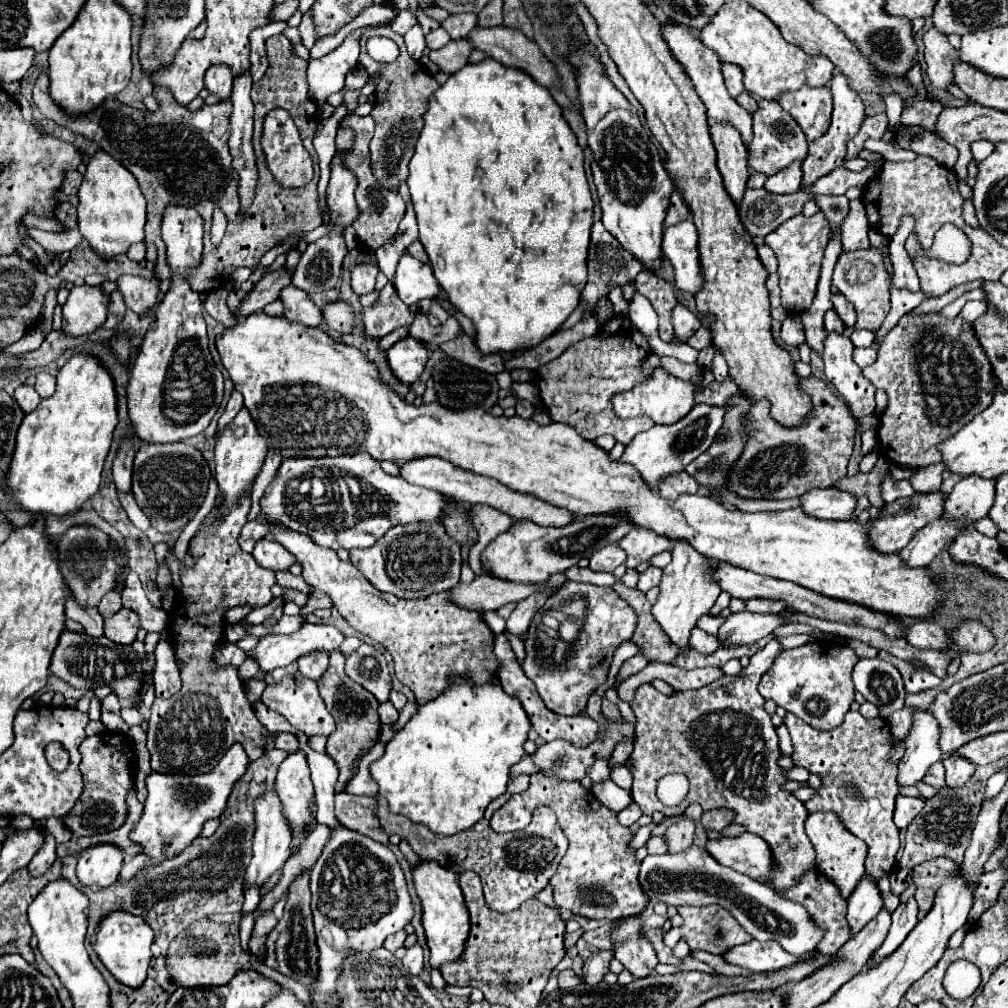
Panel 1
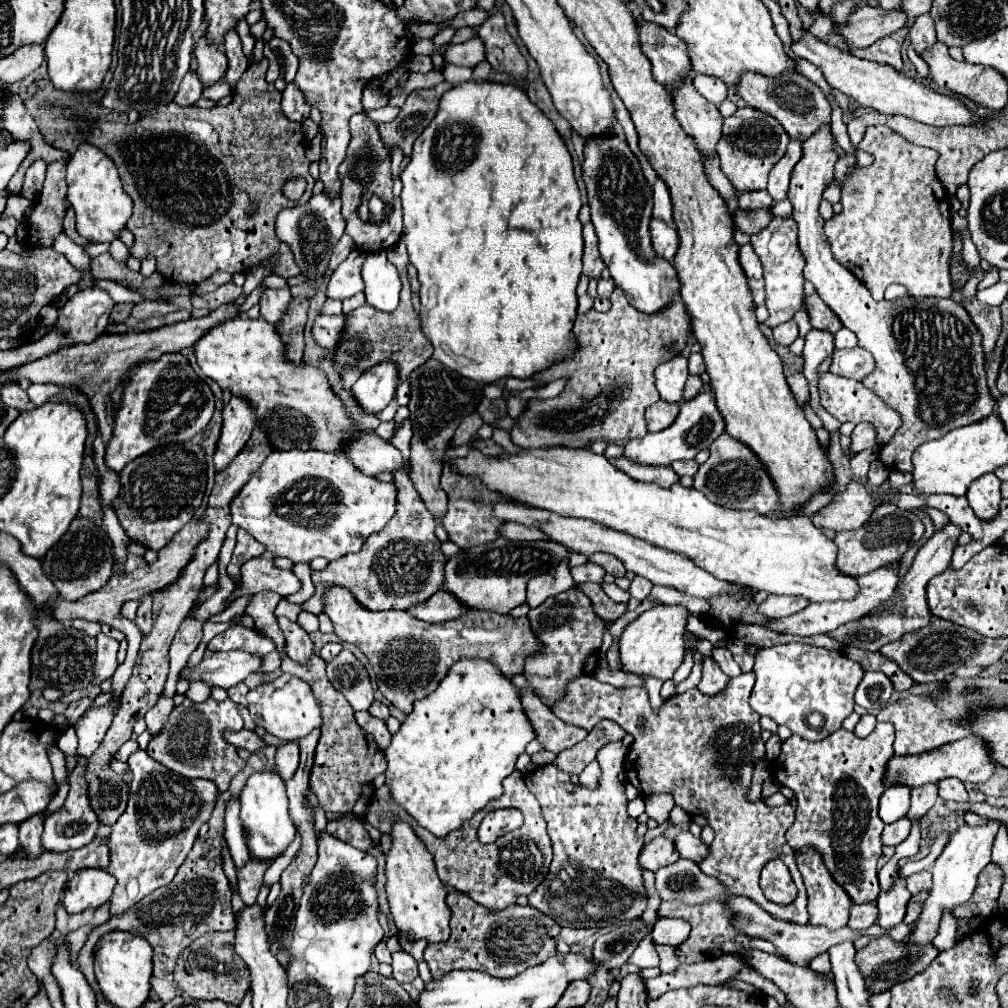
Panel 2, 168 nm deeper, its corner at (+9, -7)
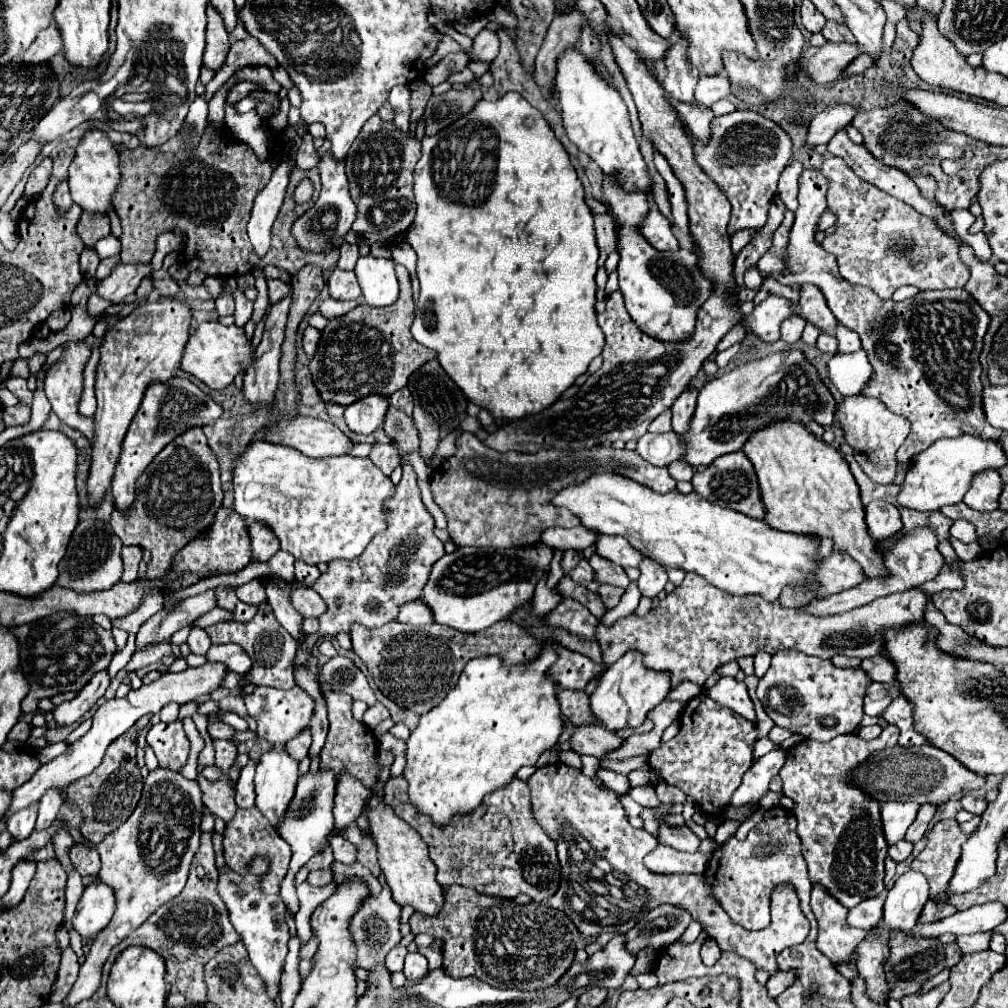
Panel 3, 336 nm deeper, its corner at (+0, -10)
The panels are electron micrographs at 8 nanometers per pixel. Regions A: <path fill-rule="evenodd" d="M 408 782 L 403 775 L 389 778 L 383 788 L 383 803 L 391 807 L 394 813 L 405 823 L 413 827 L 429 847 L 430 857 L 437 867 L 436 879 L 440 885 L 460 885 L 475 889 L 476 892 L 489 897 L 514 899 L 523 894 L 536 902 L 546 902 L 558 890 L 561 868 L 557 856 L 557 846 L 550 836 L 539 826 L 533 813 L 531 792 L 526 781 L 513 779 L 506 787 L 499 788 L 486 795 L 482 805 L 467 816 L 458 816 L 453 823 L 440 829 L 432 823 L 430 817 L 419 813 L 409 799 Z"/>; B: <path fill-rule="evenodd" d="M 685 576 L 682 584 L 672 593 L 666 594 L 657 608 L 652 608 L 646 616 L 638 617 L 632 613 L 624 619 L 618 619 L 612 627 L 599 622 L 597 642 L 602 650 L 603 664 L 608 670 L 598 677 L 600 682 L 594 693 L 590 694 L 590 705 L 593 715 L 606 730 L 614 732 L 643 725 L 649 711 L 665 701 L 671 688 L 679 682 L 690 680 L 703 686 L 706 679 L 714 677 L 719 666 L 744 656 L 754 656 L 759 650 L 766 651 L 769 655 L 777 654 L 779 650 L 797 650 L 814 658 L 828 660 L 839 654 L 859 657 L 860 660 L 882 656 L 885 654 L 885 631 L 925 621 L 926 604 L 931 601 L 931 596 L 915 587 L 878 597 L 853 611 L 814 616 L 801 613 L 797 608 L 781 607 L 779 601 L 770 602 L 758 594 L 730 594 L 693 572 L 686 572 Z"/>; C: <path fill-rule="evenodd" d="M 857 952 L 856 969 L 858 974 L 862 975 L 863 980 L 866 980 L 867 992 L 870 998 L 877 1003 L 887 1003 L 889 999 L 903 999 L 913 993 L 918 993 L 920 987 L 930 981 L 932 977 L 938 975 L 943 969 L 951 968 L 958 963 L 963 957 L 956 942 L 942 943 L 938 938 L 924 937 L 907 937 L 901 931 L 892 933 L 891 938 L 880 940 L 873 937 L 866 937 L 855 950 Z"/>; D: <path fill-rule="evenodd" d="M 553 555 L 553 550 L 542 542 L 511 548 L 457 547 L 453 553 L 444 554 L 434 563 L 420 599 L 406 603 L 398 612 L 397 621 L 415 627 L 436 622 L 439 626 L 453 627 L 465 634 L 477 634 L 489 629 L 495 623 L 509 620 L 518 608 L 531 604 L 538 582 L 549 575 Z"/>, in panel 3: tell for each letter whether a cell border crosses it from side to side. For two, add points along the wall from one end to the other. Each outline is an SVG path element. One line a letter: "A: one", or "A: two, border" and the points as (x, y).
A: one
B: two, border (607, 666), (628, 650), (638, 650), (647, 666), (670, 673), (671, 687)
C: two, border (888, 941), (888, 955), (884, 962), (884, 978), (888, 987), (886, 993), (888, 999)
D: two, border (419, 599), (430, 609), (434, 622)

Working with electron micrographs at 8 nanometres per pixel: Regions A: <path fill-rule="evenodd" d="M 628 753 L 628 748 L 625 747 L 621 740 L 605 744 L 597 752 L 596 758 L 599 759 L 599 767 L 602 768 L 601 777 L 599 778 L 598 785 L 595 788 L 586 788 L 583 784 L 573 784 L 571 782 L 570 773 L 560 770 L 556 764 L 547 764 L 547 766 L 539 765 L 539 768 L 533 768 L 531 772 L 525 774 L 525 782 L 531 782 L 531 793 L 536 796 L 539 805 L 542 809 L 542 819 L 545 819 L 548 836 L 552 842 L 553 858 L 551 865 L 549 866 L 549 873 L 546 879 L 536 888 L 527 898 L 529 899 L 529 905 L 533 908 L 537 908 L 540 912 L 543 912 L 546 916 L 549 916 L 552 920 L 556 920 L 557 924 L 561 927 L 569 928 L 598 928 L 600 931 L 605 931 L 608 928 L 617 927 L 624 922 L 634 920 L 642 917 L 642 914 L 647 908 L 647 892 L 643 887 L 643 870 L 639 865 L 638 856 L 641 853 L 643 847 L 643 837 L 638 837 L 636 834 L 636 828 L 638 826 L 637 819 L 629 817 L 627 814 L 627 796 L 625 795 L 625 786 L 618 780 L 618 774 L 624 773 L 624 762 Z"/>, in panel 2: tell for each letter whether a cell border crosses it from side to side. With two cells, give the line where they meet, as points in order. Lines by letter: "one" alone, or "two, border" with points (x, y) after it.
A: one

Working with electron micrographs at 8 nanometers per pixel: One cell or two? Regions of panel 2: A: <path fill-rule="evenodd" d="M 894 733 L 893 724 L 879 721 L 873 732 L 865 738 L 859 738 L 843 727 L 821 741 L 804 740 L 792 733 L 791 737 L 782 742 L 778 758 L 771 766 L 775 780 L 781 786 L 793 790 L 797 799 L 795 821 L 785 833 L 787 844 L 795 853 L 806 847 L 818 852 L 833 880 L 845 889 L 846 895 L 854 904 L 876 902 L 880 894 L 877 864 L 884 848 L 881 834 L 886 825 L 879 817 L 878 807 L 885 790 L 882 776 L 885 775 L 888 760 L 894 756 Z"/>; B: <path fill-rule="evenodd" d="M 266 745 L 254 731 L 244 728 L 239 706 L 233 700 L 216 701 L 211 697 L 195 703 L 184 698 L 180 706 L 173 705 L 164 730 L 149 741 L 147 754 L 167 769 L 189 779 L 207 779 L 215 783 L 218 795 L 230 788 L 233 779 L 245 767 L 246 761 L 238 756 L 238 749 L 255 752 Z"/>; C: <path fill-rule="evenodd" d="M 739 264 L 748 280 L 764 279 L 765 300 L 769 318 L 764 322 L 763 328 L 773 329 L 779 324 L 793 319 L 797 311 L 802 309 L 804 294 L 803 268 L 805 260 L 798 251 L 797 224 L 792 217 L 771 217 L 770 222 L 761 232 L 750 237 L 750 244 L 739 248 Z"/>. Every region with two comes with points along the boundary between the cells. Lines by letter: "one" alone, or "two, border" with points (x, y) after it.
A: one
B: two, border (243, 727), (236, 731), (227, 729), (223, 733), (224, 740), (237, 749)
C: two, border (750, 242), (750, 246), (760, 261), (762, 278)

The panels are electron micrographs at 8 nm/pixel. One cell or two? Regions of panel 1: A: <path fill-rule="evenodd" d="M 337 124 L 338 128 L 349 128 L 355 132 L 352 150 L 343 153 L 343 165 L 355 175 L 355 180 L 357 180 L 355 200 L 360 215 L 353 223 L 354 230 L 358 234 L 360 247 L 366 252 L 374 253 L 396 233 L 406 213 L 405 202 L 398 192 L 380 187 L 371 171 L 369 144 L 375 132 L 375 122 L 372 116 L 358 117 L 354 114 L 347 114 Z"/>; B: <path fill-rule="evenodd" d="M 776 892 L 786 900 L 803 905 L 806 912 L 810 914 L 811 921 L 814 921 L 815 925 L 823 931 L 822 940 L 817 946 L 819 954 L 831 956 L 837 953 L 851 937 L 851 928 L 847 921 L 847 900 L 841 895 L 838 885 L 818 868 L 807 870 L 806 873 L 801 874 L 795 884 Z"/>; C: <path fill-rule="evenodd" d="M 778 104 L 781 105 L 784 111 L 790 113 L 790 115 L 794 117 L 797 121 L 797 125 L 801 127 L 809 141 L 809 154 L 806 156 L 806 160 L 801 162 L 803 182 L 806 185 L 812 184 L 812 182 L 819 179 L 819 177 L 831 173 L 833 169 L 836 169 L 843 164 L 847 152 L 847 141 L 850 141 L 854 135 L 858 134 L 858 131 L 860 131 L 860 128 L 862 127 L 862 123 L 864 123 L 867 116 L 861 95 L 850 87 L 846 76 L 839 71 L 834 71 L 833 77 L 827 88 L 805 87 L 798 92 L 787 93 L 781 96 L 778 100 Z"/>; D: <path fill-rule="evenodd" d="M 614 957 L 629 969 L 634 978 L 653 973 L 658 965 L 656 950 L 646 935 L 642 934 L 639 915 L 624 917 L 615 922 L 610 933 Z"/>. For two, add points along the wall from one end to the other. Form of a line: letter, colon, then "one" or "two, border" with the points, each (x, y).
A: one
B: one
C: two, border (828, 86), (832, 99), (829, 126), (817, 139), (809, 142)
D: one

